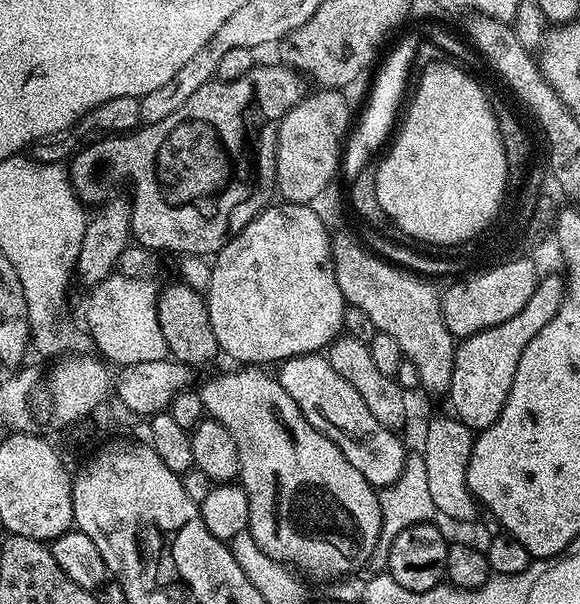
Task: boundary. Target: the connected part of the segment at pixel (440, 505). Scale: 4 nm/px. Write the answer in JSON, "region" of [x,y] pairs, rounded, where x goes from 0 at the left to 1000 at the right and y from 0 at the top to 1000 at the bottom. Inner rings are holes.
{"region":[[[759,687],[740,697],[726,755],[734,770],[740,815],[752,846],[760,854],[803,866],[819,856],[821,843],[824,844],[822,831],[809,816],[802,793],[816,743],[817,717],[803,709],[791,692],[771,689]]]}

